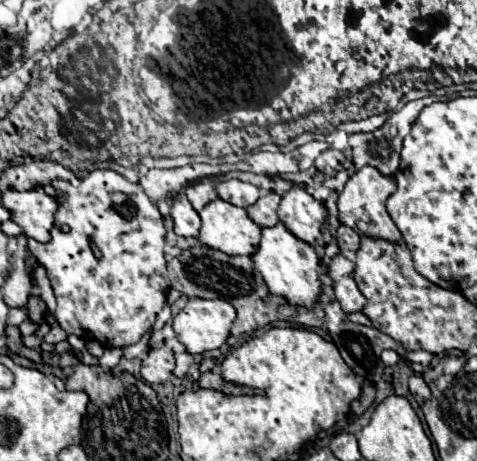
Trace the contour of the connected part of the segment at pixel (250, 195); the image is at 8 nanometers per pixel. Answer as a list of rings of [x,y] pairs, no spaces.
[[[235,178],[215,184],[215,190],[217,190],[219,198],[223,198],[235,206],[241,206],[241,208],[251,206],[251,202],[257,202],[257,198],[261,196],[261,190],[257,186],[235,180]]]

